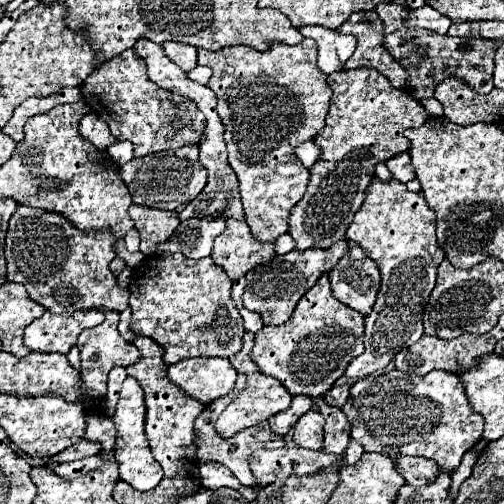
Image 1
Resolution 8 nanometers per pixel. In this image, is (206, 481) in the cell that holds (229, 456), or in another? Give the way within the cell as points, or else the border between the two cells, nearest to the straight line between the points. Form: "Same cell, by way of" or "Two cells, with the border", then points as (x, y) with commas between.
Two cells, with the border (200, 463), (215, 462), (224, 465), (233, 472), (233, 475), (237, 477), (241, 485), (256, 490)

